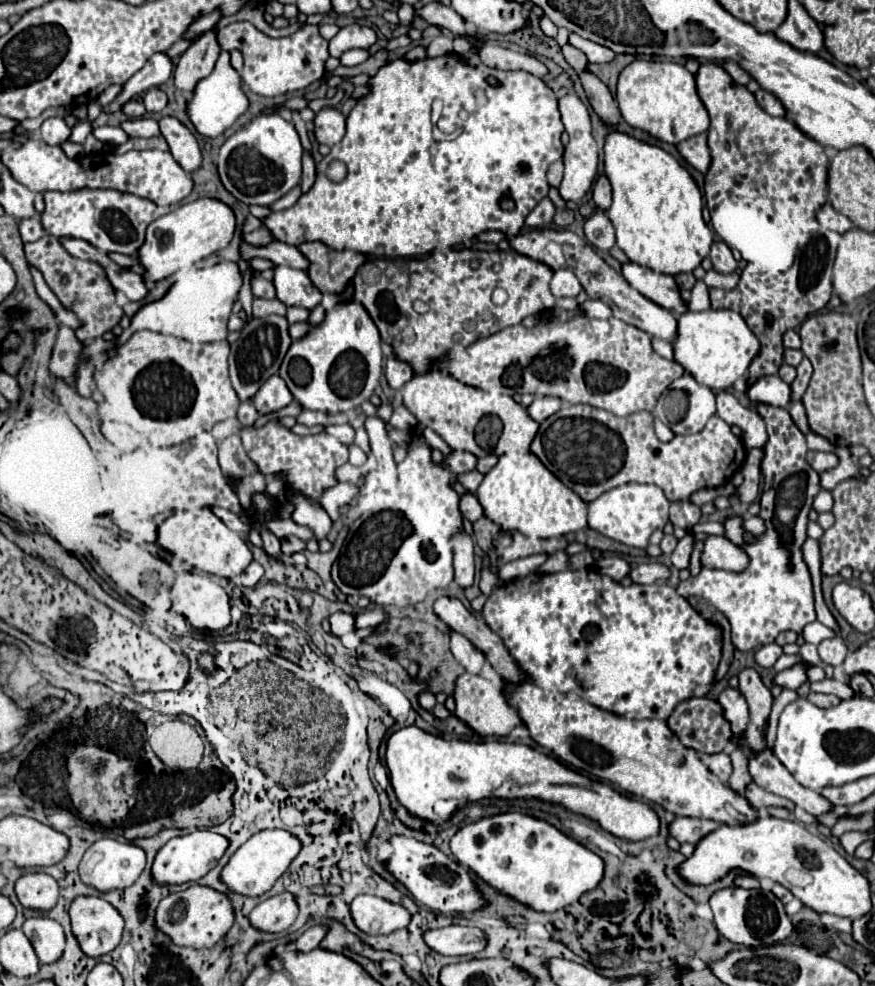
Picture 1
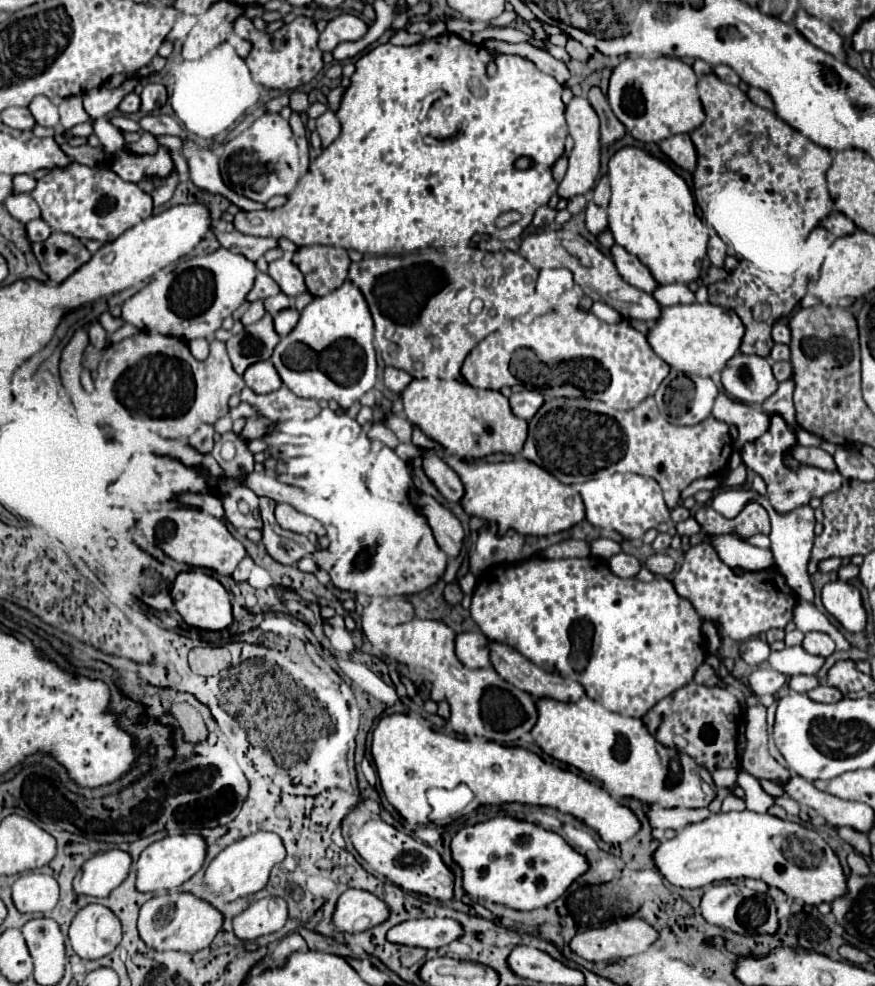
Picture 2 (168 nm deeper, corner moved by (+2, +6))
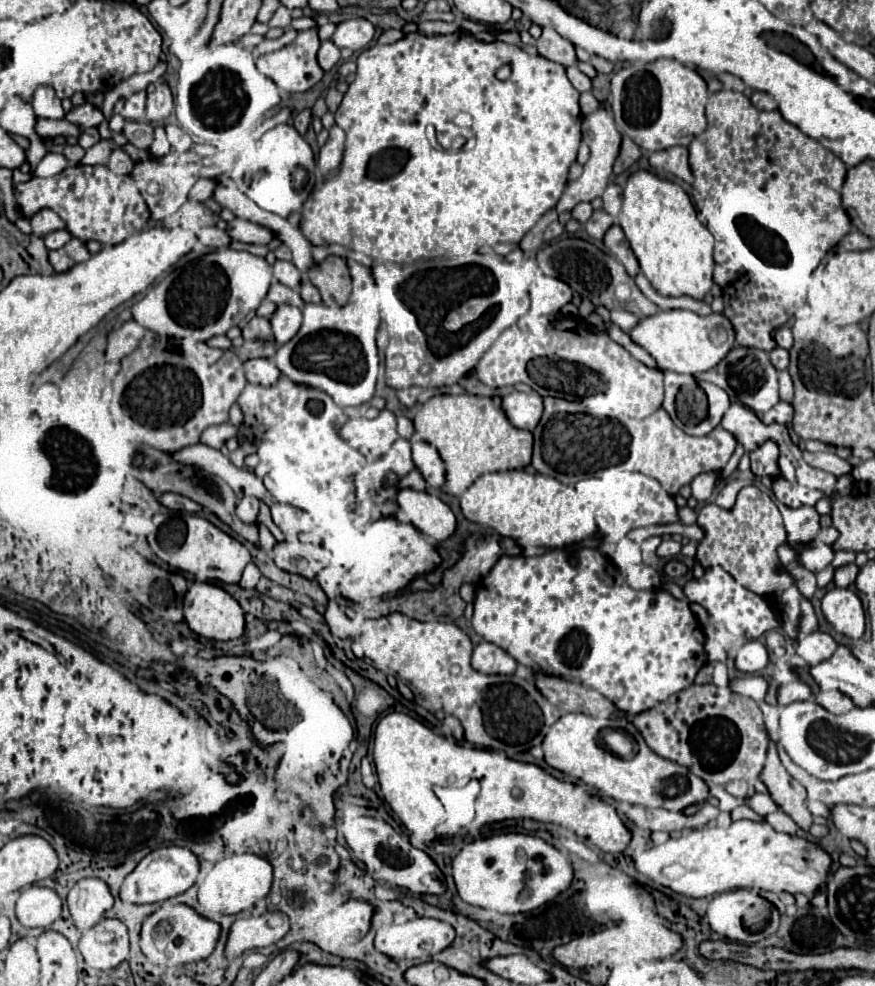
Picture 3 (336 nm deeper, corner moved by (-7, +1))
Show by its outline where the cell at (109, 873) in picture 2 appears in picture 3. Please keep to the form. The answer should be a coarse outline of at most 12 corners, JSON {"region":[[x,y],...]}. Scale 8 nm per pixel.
{"region":[[80,879],[66,897],[78,931],[94,927],[114,899],[102,879]]}

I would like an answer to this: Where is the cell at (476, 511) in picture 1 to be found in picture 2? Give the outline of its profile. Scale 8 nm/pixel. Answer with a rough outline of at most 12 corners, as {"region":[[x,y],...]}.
{"region":[[425,450],[423,468],[449,502],[461,502],[459,474],[433,450]]}

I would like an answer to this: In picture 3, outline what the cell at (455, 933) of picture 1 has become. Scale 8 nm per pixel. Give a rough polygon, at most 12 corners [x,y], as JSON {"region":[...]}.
{"region":[[416,917],[376,931],[390,959],[430,959],[454,941],[454,929]]}

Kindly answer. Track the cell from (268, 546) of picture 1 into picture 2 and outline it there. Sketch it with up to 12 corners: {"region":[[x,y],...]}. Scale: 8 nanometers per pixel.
{"region":[[247,486],[223,494],[235,528],[263,530],[259,498]]}

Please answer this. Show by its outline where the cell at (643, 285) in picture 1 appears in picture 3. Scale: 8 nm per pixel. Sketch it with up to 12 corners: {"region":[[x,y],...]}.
{"region":[[618,223],[606,231],[604,245],[626,267],[628,275],[638,273],[626,235]]}

